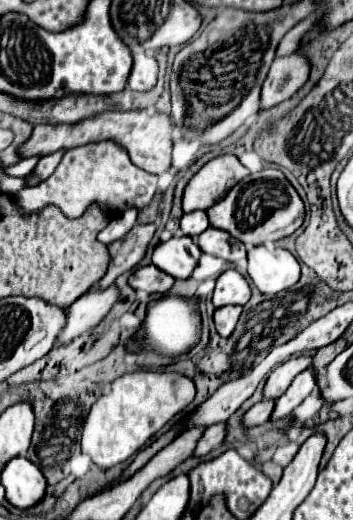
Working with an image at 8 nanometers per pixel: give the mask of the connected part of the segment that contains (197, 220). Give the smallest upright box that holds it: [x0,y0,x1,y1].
[181,211,209,237]

